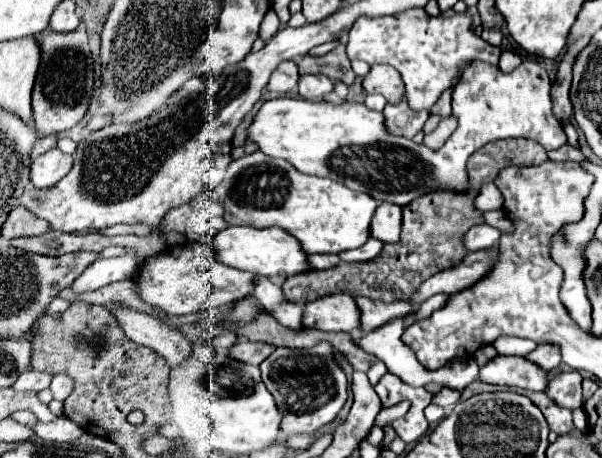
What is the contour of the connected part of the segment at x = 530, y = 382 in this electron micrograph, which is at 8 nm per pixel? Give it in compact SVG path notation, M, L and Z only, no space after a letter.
M500 355L480 369L480 379L504 385L504 387L520 387L532 391L546 391L548 387L548 371L536 367L536 363L526 357L516 355Z

